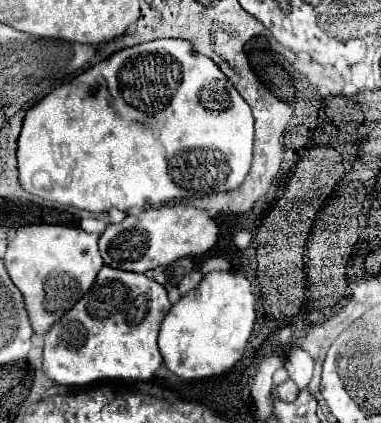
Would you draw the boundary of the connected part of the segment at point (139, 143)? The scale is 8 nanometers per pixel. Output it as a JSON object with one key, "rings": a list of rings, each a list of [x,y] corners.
{"rings":[[[157,39],[157,41],[143,43],[143,45],[127,47],[127,49],[113,53],[111,57],[95,63],[93,67],[89,67],[75,79],[59,85],[49,95],[45,95],[39,103],[35,103],[23,119],[23,127],[21,127],[21,133],[17,139],[19,185],[27,193],[33,193],[47,201],[57,201],[63,205],[93,211],[93,213],[105,213],[113,207],[127,213],[127,211],[137,211],[137,209],[147,209],[147,207],[161,207],[165,203],[175,203],[175,201],[189,199],[189,197],[205,197],[205,195],[211,195],[217,191],[237,189],[243,183],[245,175],[249,173],[251,159],[253,159],[251,107],[241,99],[241,95],[237,93],[233,83],[225,77],[225,73],[209,57],[197,53],[189,41],[181,41],[181,39]]]}

